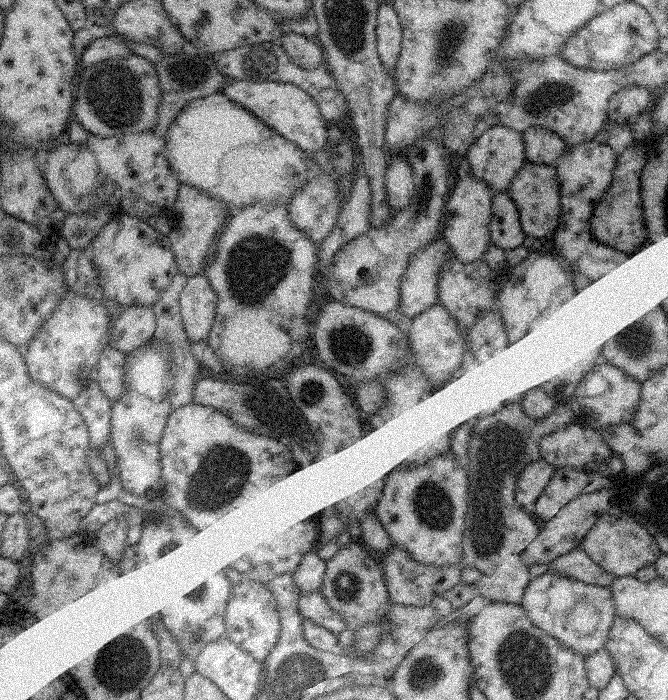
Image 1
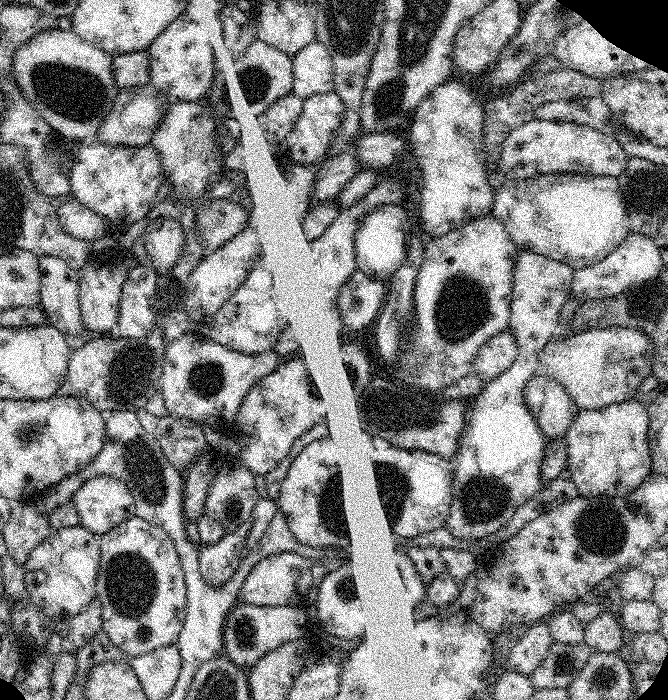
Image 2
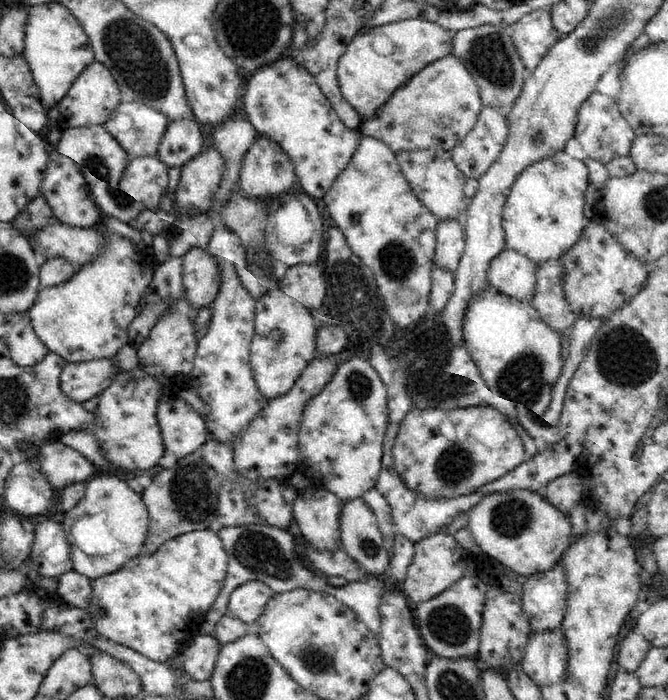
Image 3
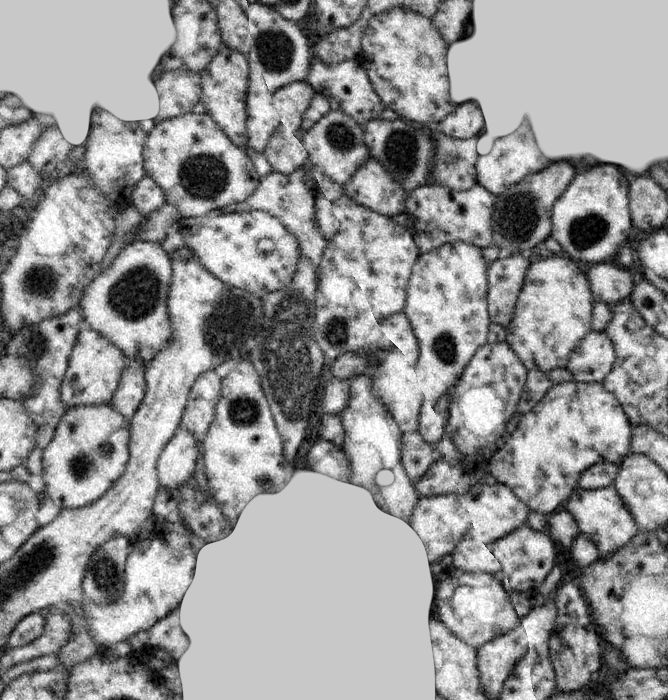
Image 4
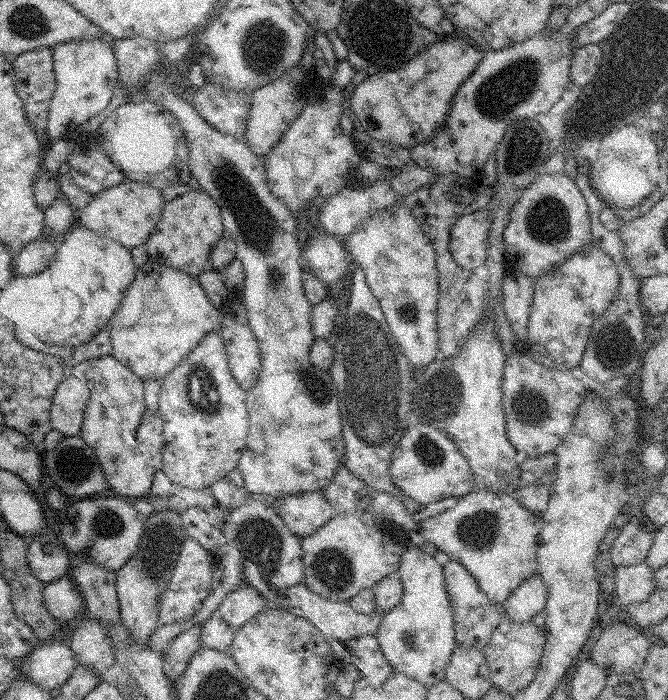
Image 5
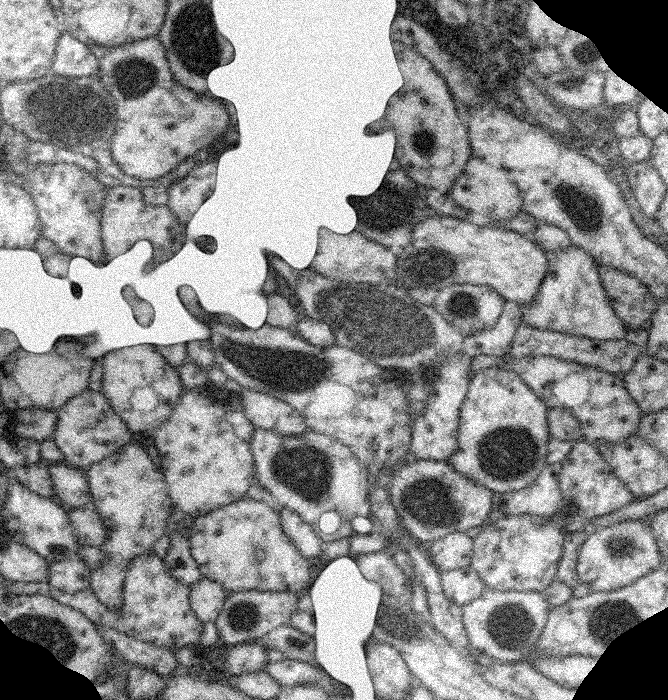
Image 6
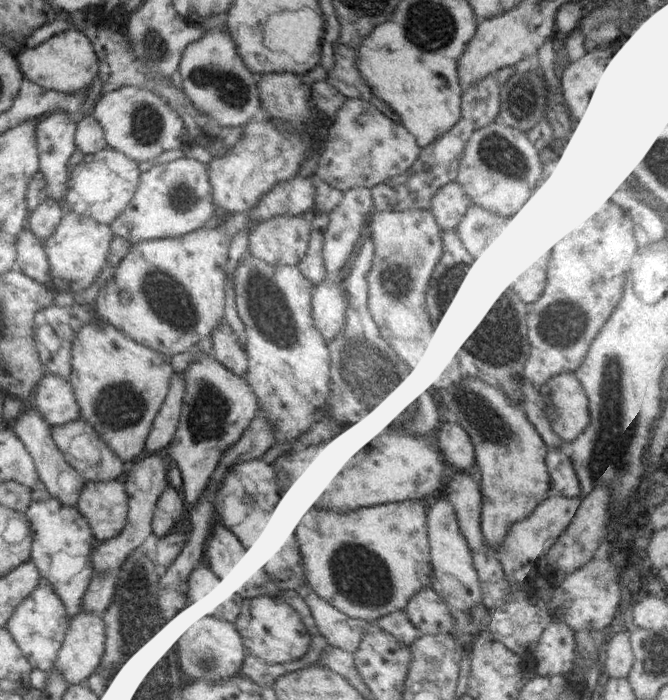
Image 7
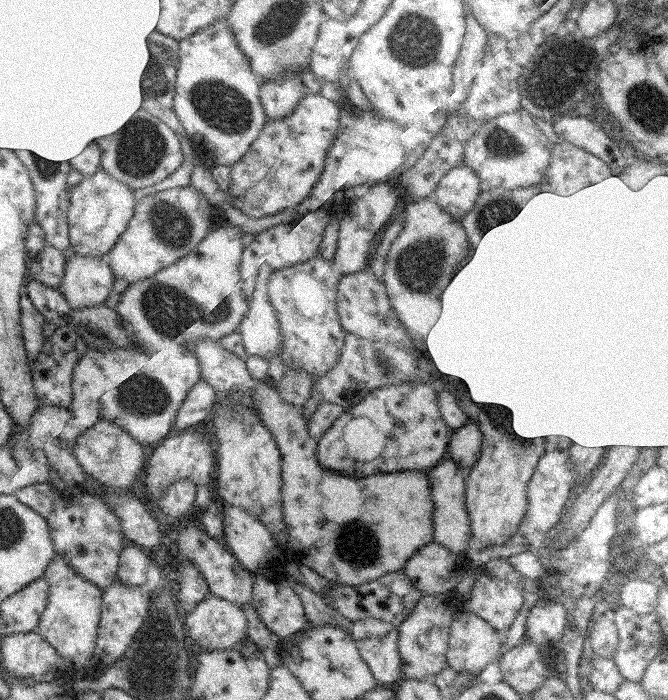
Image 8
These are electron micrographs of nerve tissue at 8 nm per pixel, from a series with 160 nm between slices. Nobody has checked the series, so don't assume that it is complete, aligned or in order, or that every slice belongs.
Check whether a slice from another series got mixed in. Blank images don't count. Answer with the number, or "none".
none

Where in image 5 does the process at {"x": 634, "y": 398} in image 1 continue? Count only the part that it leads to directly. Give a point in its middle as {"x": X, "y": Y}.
{"x": 76, "y": 297}

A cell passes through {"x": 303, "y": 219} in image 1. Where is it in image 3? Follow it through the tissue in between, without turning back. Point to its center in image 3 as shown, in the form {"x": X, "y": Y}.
{"x": 284, "y": 103}

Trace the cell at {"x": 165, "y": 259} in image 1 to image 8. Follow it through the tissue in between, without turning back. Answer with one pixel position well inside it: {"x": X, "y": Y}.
{"x": 510, "y": 153}

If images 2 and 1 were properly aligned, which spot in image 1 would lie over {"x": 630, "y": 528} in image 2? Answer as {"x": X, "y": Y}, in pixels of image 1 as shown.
{"x": 5, "y": 385}

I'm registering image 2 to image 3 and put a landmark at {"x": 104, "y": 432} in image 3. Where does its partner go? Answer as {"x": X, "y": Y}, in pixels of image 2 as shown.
{"x": 72, "y": 278}

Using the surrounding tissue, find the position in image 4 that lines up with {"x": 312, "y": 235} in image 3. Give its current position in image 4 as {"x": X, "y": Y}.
{"x": 322, "y": 464}

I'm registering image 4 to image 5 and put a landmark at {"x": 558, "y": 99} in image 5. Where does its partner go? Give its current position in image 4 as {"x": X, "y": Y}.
{"x": 65, "y": 597}

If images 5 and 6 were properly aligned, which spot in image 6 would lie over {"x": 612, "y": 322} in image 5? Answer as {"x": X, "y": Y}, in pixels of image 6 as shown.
{"x": 454, "y": 82}

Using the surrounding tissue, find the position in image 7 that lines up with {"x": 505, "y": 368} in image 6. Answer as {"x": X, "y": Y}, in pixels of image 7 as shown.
{"x": 430, "y": 521}

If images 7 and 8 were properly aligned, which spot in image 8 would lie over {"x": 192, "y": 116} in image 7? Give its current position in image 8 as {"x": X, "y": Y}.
{"x": 192, "y": 142}

